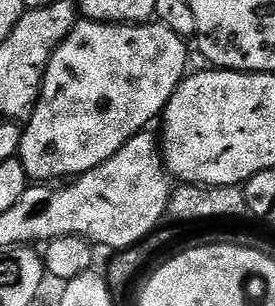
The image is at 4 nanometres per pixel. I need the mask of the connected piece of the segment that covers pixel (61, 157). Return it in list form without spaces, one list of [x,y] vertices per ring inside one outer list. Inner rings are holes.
[[[82,18],[78,21],[71,29],[71,33],[67,33],[65,40],[54,49],[53,56],[47,65],[45,76],[43,77],[41,96],[37,98],[33,116],[24,124],[21,133],[19,158],[23,169],[27,169],[30,180],[65,181],[70,177],[87,173],[91,169],[103,165],[103,161],[115,157],[115,153],[119,153],[119,149],[123,149],[123,145],[131,136],[146,130],[150,126],[149,122],[156,115],[158,118],[164,112],[166,105],[169,104],[170,97],[175,93],[175,89],[181,84],[182,79],[187,74],[185,66],[189,63],[189,51],[185,47],[188,47],[186,40],[181,39],[177,33],[171,33],[171,29],[167,29],[167,25],[156,21],[143,23],[97,23],[94,19],[87,18]]]

